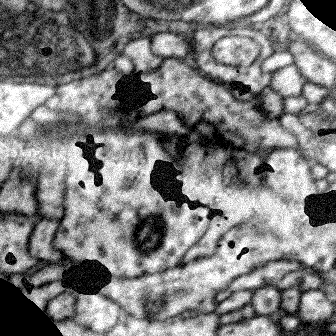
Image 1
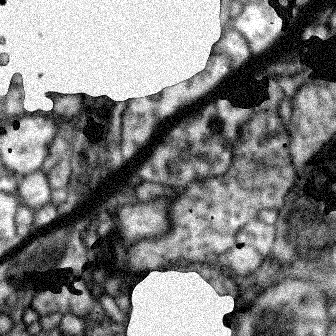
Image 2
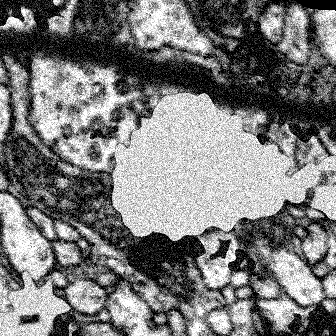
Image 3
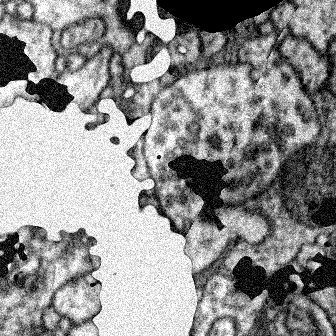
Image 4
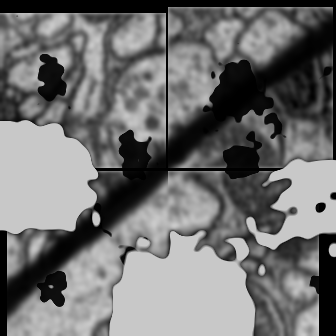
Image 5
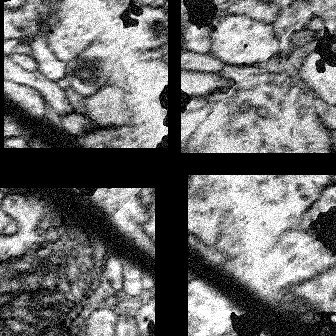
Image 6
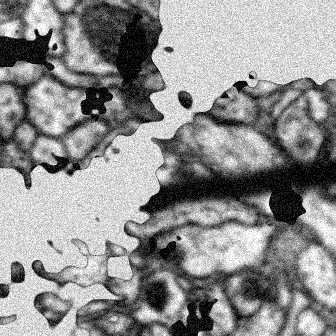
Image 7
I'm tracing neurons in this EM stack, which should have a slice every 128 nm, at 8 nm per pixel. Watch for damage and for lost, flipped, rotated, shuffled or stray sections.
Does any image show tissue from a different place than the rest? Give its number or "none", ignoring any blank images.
none

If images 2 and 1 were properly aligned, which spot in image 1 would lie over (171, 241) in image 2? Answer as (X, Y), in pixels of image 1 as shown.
(202, 98)

